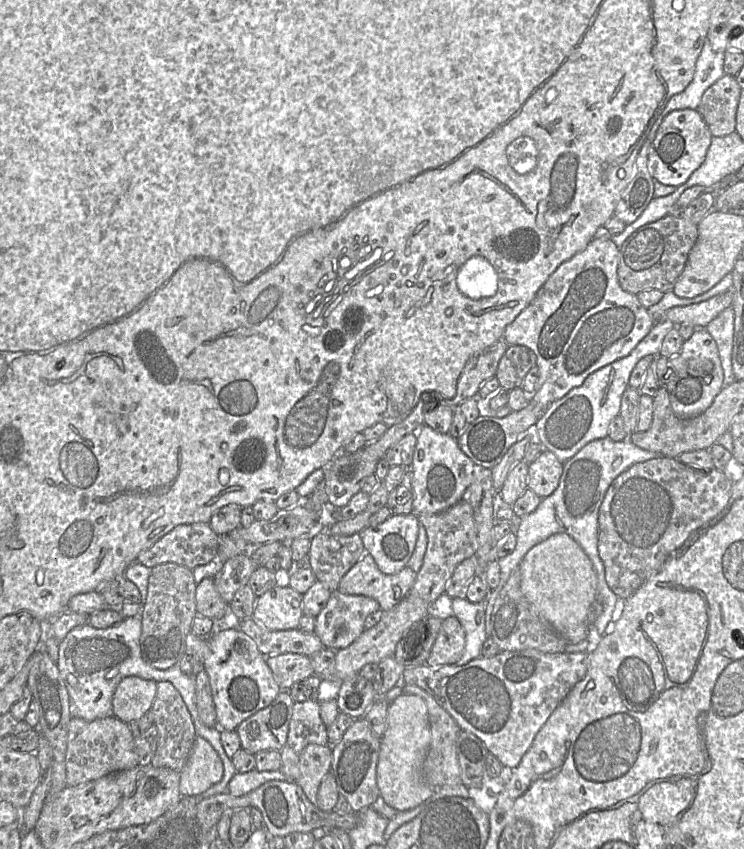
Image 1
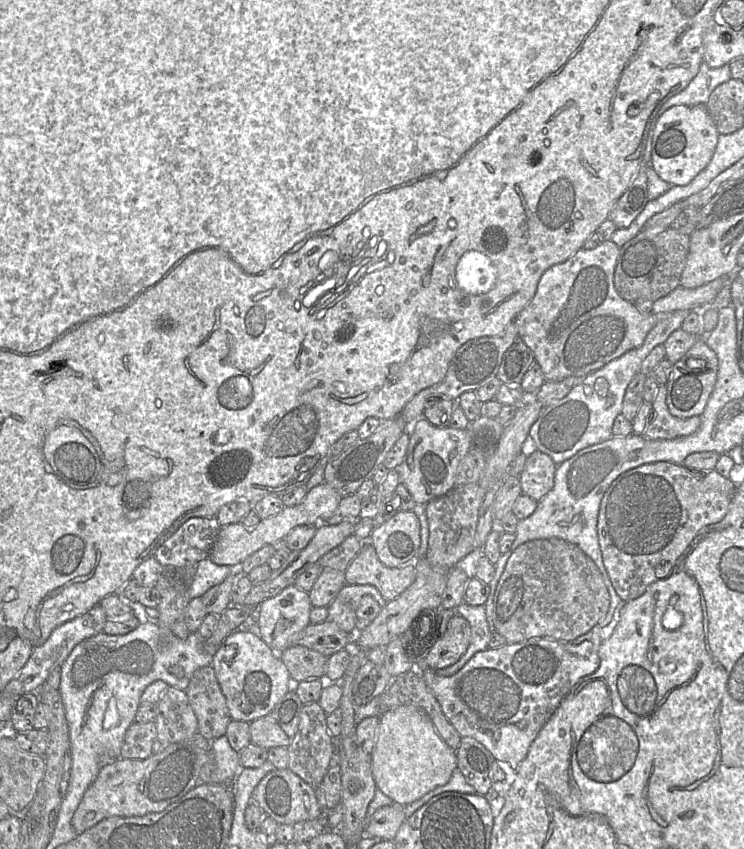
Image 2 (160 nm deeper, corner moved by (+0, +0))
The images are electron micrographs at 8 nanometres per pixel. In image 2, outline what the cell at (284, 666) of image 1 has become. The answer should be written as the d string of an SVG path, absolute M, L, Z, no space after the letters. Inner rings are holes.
M292 645L279 653L279 657L290 677L296 681L302 682L325 675L328 657L317 651L300 645Z

